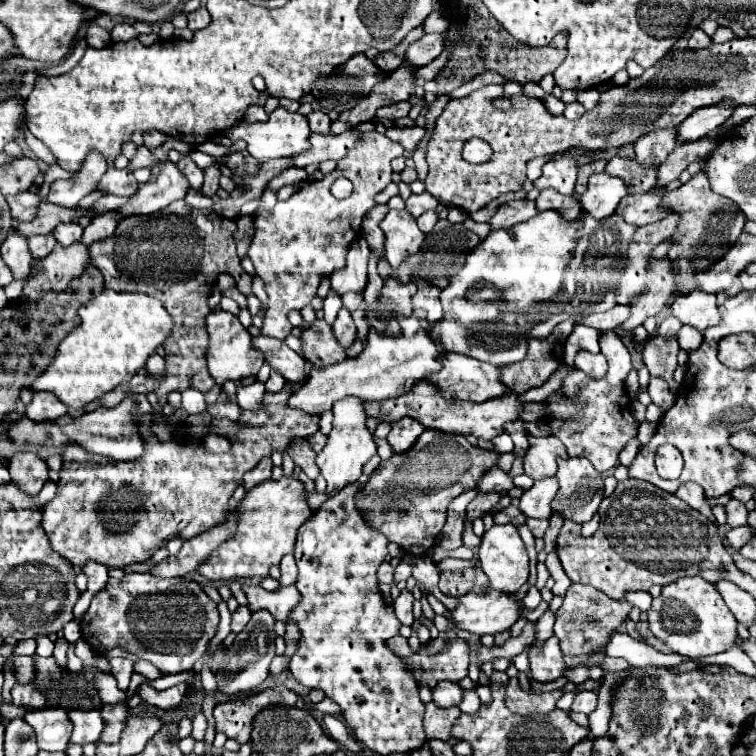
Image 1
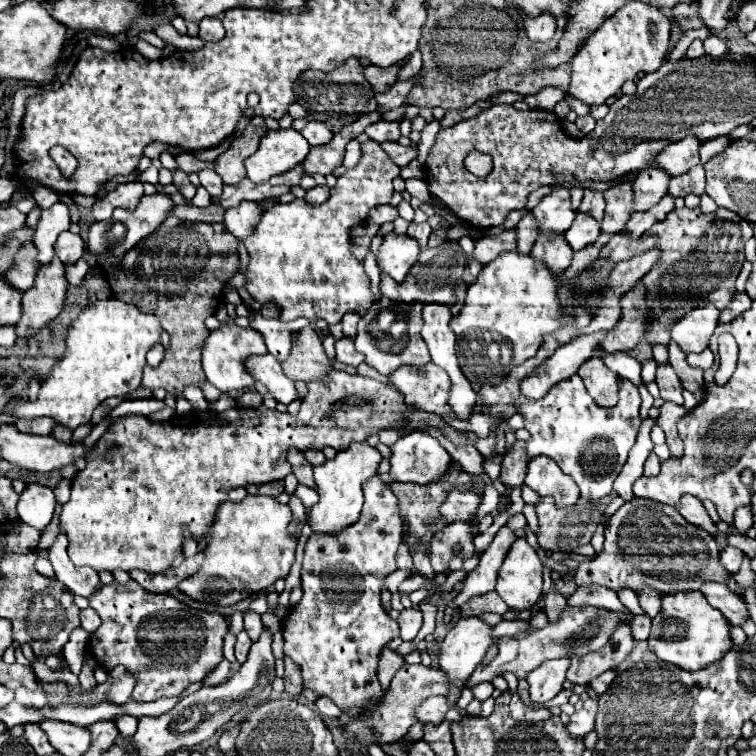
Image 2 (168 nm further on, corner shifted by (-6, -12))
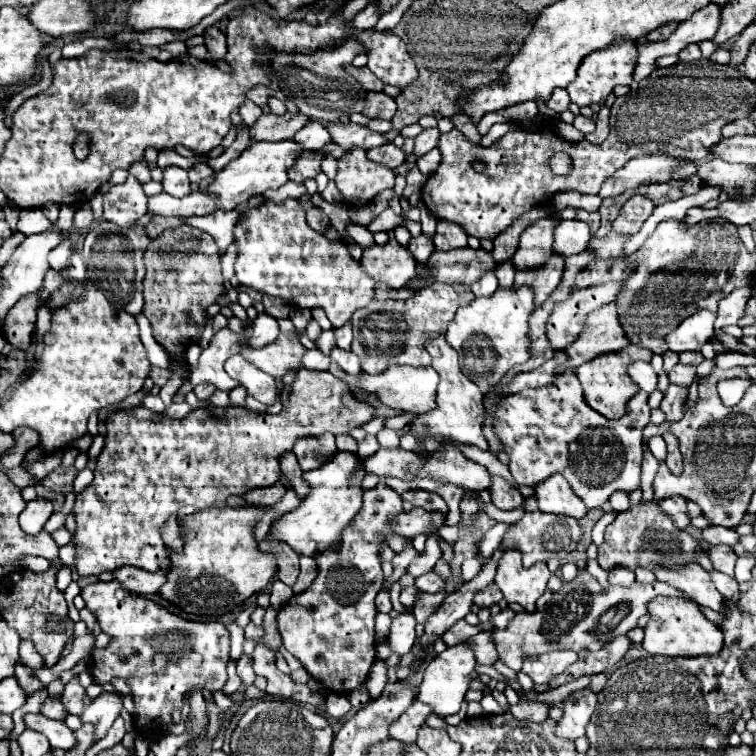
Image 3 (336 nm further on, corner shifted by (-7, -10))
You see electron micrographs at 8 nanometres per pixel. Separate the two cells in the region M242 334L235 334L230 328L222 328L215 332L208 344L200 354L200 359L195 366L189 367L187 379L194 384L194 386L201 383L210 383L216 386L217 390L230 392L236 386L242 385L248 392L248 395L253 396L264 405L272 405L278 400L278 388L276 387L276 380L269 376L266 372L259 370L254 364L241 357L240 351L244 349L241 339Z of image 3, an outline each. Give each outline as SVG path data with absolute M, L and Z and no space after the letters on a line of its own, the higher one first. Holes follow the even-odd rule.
M228 327L215 332L208 347L201 351L197 364L189 367L187 379L194 386L210 383L214 384L217 390L227 392L239 386L240 382L233 380L225 371L224 363L244 349L242 338L242 334L235 334Z
M235 354L226 360L224 368L227 374L240 382L248 395L253 396L264 405L272 405L278 400L278 388L276 380L266 372L259 370L254 364L241 357L241 354Z

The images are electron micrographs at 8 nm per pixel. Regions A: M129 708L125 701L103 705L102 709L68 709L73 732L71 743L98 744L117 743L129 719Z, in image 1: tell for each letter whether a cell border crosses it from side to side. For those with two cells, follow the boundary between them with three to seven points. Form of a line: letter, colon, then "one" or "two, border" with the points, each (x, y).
A: two, border (100, 710), (99, 714), (104, 721), (104, 728), (99, 737), (100, 741)

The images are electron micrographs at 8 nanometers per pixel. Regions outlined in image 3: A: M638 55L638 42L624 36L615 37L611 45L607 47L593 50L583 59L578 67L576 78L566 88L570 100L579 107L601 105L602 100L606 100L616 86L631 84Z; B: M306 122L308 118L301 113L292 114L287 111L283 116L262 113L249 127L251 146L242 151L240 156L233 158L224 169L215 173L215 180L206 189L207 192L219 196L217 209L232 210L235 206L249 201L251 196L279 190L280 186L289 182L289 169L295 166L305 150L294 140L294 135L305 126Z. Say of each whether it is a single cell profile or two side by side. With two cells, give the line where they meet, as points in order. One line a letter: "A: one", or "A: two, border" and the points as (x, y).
A: one
B: two, border (293, 139), (262, 140), (250, 144)

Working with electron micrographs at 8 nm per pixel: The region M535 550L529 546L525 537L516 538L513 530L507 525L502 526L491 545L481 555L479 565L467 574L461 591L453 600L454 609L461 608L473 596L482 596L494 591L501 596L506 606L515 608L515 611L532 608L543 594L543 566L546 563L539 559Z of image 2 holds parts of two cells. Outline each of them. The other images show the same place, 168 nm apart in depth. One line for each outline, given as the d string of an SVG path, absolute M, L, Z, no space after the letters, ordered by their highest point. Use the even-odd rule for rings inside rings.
M507 525L502 526L491 541L491 545L481 555L479 565L467 574L461 591L456 594L452 603L455 610L465 605L473 596L482 596L496 591L498 572L515 539L513 530L510 530Z
M525 537L516 538L497 575L496 594L501 596L506 606L515 608L515 611L532 608L543 594L543 566L546 562L539 559L535 550L529 546Z

